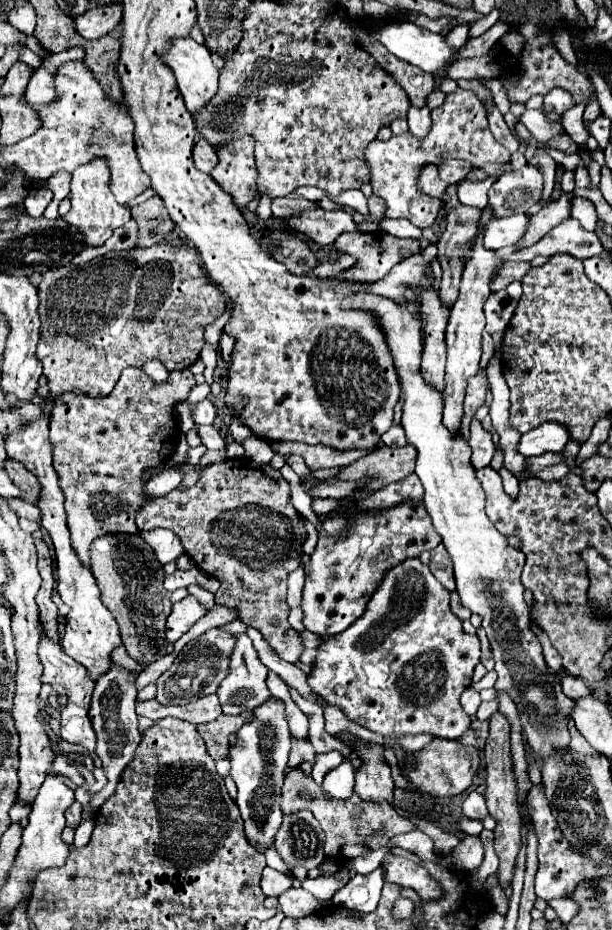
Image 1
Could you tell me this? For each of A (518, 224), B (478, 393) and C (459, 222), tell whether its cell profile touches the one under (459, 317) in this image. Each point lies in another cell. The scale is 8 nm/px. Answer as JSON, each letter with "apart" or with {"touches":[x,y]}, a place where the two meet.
{"A":{"touches":[482,240]},"B":{"touches":[466,388]},"C":{"touches":[460,278]}}

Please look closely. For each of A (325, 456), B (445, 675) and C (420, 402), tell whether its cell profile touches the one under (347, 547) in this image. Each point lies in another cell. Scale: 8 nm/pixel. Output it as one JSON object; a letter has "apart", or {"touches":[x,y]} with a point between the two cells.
{"A":"apart","B":{"touches":[370,598]},"C":{"touches":[431,521]}}

